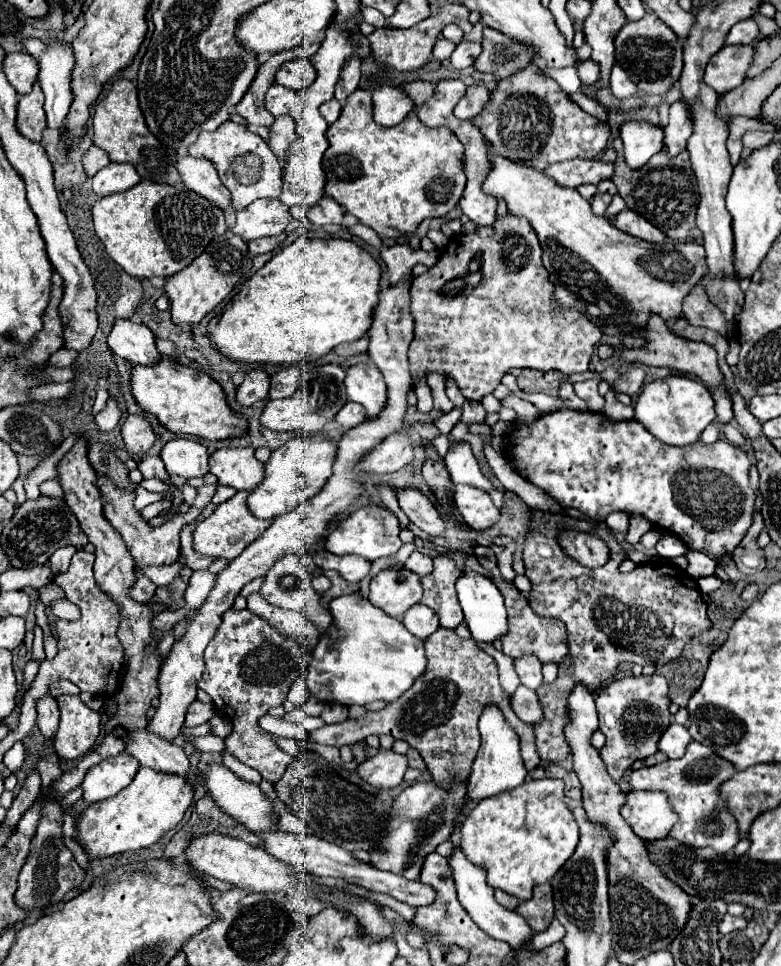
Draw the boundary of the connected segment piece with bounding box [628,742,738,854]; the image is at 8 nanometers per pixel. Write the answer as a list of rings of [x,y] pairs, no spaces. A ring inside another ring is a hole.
[[[690,742],[682,758],[634,770],[628,778],[628,786],[630,790],[660,790],[668,796],[670,806],[678,814],[678,822],[670,830],[672,838],[692,848],[712,846],[716,854],[726,854],[738,844],[736,820],[732,820],[724,800],[718,796],[718,786],[730,776],[734,776],[730,764],[716,758],[716,754],[710,748],[704,748],[704,744]]]

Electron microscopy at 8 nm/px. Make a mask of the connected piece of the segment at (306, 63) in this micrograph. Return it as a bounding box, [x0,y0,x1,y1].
[276,58,316,92]

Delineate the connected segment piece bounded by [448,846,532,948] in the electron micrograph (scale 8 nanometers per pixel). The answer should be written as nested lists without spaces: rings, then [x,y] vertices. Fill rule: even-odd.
[[[456,846],[454,852],[448,856],[448,866],[452,870],[452,878],[456,882],[456,892],[458,892],[458,900],[464,906],[464,910],[470,914],[470,918],[484,930],[488,932],[492,938],[504,940],[508,942],[512,948],[516,948],[516,944],[524,944],[524,940],[528,940],[528,936],[532,934],[532,930],[528,928],[528,922],[524,918],[520,918],[516,912],[506,910],[504,906],[500,906],[494,898],[494,888],[488,886],[486,882],[486,870],[482,866],[472,864],[464,852]]]

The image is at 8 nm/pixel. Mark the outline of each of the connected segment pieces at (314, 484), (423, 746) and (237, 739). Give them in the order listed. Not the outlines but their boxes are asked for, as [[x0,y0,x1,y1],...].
[[248,434,338,518],[310,628,540,790],[198,608,320,782]]

